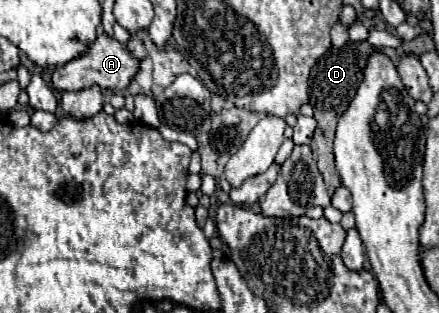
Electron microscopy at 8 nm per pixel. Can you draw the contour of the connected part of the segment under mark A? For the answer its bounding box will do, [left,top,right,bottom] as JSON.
[52,33,140,91]

